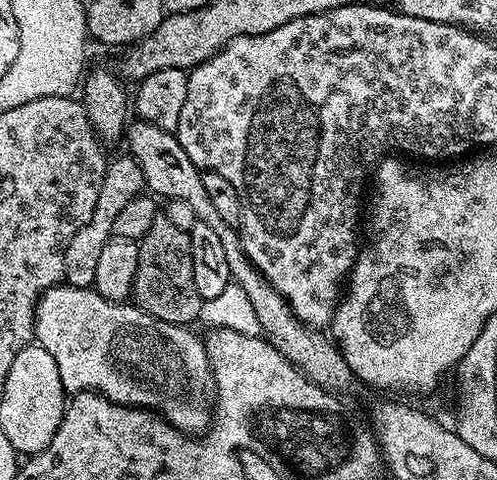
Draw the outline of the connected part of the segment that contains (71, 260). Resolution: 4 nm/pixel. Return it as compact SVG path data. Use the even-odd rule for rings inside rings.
M122 154L110 161L105 170L105 178L101 182L101 194L97 194L97 207L93 209L93 218L73 234L73 238L65 249L65 274L66 283L72 284L75 288L90 288L97 278L97 261L101 255L101 250L106 246L107 241L113 235L113 218L117 218L117 213L126 204L133 202L144 191L145 185L141 166L130 154Z

